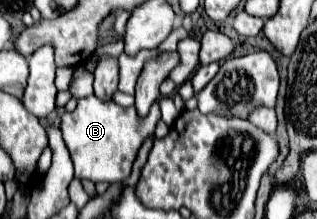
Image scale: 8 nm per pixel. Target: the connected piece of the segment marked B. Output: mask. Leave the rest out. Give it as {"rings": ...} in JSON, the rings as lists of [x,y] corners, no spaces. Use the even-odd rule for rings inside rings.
{"rings":[[[94,94],[78,99],[76,109],[66,112],[59,126],[76,169],[76,179],[90,179],[94,183],[120,183],[128,179],[138,149],[154,133],[158,121],[158,103],[150,107],[150,113],[146,117],[140,117],[136,113],[136,107],[120,107],[114,101],[102,101]]]}

